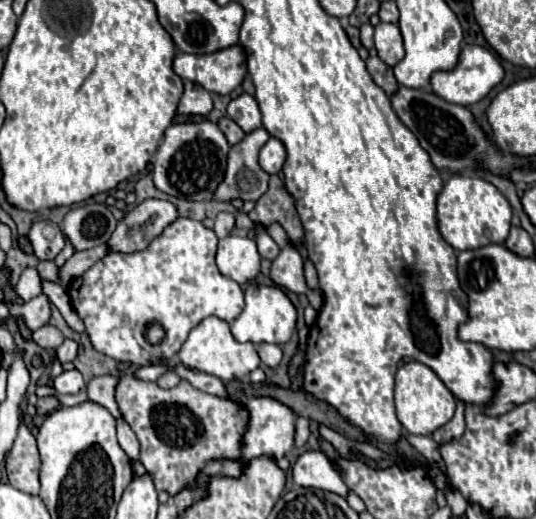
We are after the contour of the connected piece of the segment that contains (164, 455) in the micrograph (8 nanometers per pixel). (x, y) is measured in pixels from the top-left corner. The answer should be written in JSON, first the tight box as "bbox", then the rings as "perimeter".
{"bbox":[115,373,247,495],"perimeter":[[[131,373],[119,377],[115,399],[141,443],[141,463],[153,475],[159,491],[165,489],[173,495],[185,485],[193,485],[199,469],[211,459],[241,457],[239,439],[247,425],[247,409],[241,403],[199,391],[185,379],[173,389],[161,389]]]}

